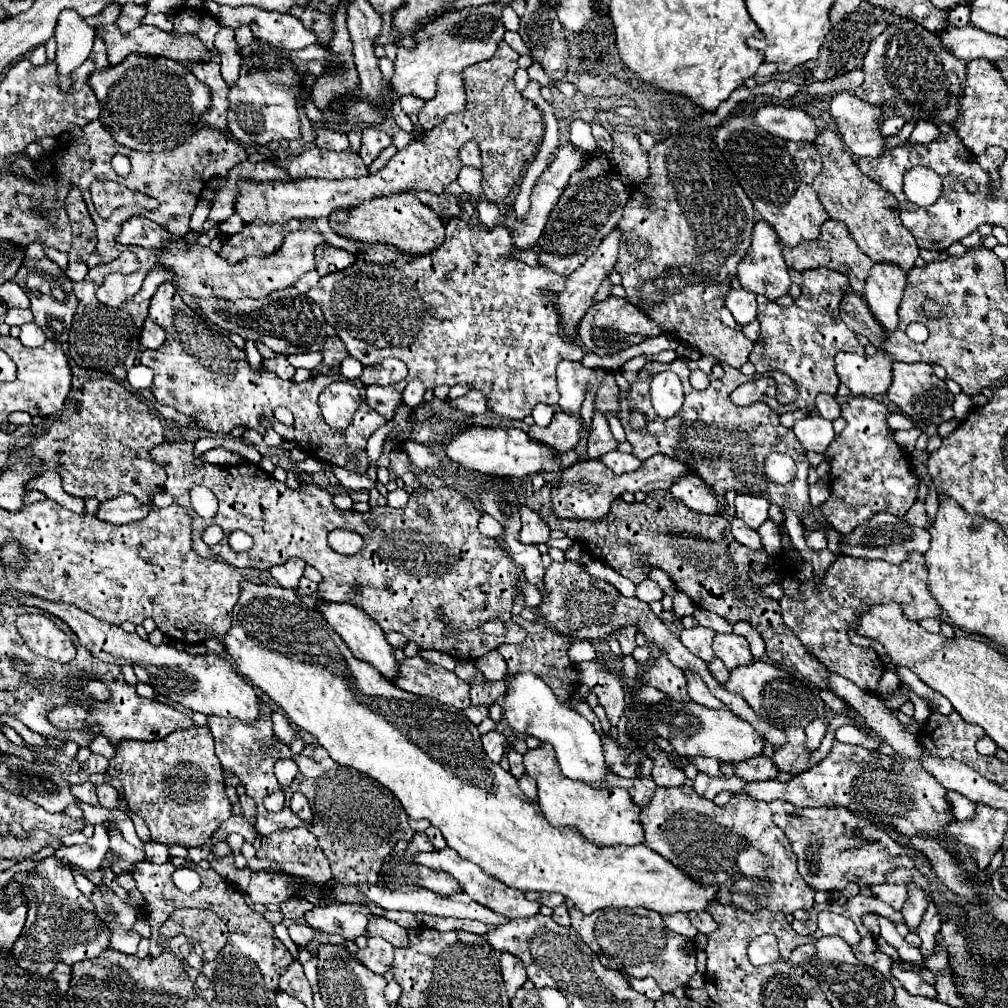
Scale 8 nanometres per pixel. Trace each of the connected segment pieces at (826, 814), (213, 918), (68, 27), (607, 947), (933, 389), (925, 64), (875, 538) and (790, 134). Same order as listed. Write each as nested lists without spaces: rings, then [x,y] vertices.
[[[772,801],[772,821],[790,839],[792,851],[798,859],[800,877],[814,891],[842,891],[846,885],[882,885],[886,875],[896,867],[914,867],[912,855],[896,843],[886,831],[878,829],[870,819],[854,815],[846,807],[816,807],[800,809],[790,803]]]
[[[176,909],[160,927],[160,941],[166,941],[178,933],[198,941],[206,961],[214,961],[228,939],[226,925],[210,909]]]
[[[62,11],[54,37],[58,85],[62,91],[70,91],[70,73],[88,59],[96,31],[84,19],[80,19],[76,11]]]
[[[570,909],[572,927],[582,941],[598,955],[600,963],[630,977],[652,977],[664,993],[686,987],[688,979],[696,973],[694,941],[670,931],[662,915],[648,909],[600,909],[584,915],[580,909]]]
[[[894,363],[894,381],[888,389],[888,399],[900,407],[900,411],[908,417],[912,417],[916,423],[944,423],[954,419],[954,411],[952,411],[952,403],[954,403],[954,395],[948,391],[946,383],[942,379],[938,379],[932,373],[932,367],[928,363]]]
[[[900,19],[900,23],[890,25],[870,43],[864,57],[864,73],[866,79],[856,93],[864,101],[880,105],[884,119],[902,115],[906,121],[932,121],[934,125],[958,119],[966,63],[948,53],[934,33],[910,23],[910,19]]]
[[[888,513],[872,515],[872,519],[868,519],[868,523],[862,523],[860,527],[856,527],[856,531],[852,531],[852,535],[840,537],[840,551],[844,555],[864,557],[864,559],[884,559],[884,561],[896,563],[896,565],[902,563],[910,551],[926,553],[928,547],[930,547],[928,531],[924,531],[920,527],[912,527],[906,521],[902,521],[900,517],[894,517]]]
[[[762,107],[756,111],[756,123],[764,131],[790,141],[814,141],[818,137],[814,119],[800,109]]]

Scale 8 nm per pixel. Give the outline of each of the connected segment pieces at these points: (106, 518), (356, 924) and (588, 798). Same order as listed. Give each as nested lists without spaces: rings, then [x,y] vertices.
[[[116,495],[112,499],[98,503],[96,519],[104,521],[104,523],[112,523],[112,525],[124,525],[130,521],[144,519],[148,515],[148,511],[150,511],[150,507],[140,505],[136,501],[136,497],[132,499],[132,495]]]
[[[330,903],[324,907],[314,907],[304,917],[314,929],[336,933],[344,939],[356,939],[360,935],[368,935],[366,931],[372,911],[366,903]]]
[[[542,743],[538,749],[530,749],[524,755],[524,767],[530,777],[538,783],[538,805],[554,827],[574,827],[590,843],[598,847],[604,845],[638,845],[644,841],[644,829],[640,823],[640,807],[632,803],[626,789],[592,789],[586,783],[566,779],[556,763],[556,753],[552,745]]]

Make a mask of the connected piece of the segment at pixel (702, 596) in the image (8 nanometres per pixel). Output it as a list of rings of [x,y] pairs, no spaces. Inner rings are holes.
[[[560,479],[544,483],[544,487],[538,493],[532,493],[524,499],[524,505],[536,507],[538,515],[540,507],[550,509],[548,525],[552,529],[564,531],[574,541],[584,539],[584,535],[592,535],[592,543],[582,543],[584,549],[592,547],[592,551],[586,553],[598,561],[604,561],[636,585],[648,579],[648,569],[662,569],[672,579],[676,589],[686,593],[696,607],[712,611],[732,625],[738,621],[750,623],[762,635],[766,643],[766,655],[774,665],[780,665],[784,669],[796,669],[800,675],[810,679],[812,685],[816,685],[818,689],[832,691],[828,687],[828,669],[784,625],[778,601],[766,597],[760,591],[760,585],[756,585],[750,579],[752,573],[760,575],[766,569],[766,551],[752,551],[742,543],[736,543],[736,539],[732,539],[732,531],[728,531],[730,521],[726,517],[696,513],[684,507],[680,499],[672,499],[670,491],[650,491],[642,503],[626,503],[622,497],[618,497],[616,501],[612,501],[608,515],[598,521],[556,519],[556,515],[552,515],[550,501],[550,489],[556,487],[556,483],[560,483]],[[642,555],[648,557],[644,565],[640,563]]]

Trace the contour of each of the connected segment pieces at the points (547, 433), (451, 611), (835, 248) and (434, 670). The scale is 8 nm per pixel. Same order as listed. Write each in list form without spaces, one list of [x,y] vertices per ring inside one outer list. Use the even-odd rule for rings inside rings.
[[[558,411],[548,427],[532,425],[528,435],[532,439],[552,447],[556,453],[564,453],[580,441],[580,431],[582,431],[582,423],[578,417],[572,417],[568,413]]]
[[[176,441],[176,443],[160,443],[152,447],[150,459],[156,463],[162,463],[166,471],[166,483],[164,491],[174,497],[178,505],[184,505],[184,509],[192,517],[192,549],[200,557],[218,557],[234,567],[248,567],[248,569],[260,569],[268,571],[274,565],[284,563],[290,557],[300,557],[308,565],[316,567],[322,575],[322,583],[318,585],[318,595],[324,601],[332,603],[352,603],[360,609],[364,609],[380,627],[384,633],[398,631],[406,635],[408,641],[414,641],[420,645],[420,649],[436,649],[442,653],[448,653],[456,659],[468,659],[474,661],[488,651],[496,649],[502,643],[522,643],[526,637],[526,631],[520,625],[512,623],[512,605],[516,595],[520,595],[518,583],[520,583],[520,567],[508,559],[508,553],[504,547],[490,537],[484,537],[478,531],[478,521],[482,513],[472,505],[472,501],[456,491],[454,487],[442,487],[438,491],[426,491],[418,489],[410,495],[410,501],[404,509],[400,509],[400,515],[392,507],[384,507],[384,529],[370,529],[364,519],[360,519],[360,513],[356,511],[340,511],[332,505],[332,495],[326,489],[320,489],[314,483],[300,485],[298,489],[290,489],[286,483],[276,481],[270,473],[266,473],[262,467],[256,467],[254,463],[238,463],[238,465],[210,465],[204,461],[202,467],[196,465],[194,455],[194,443],[190,441]],[[202,485],[208,487],[216,499],[218,499],[218,513],[214,519],[202,519],[190,505],[190,489]],[[418,505],[426,505],[430,511],[430,517],[420,517],[416,513]],[[208,525],[220,525],[224,531],[224,539],[212,547],[208,547],[202,541],[202,533]],[[236,529],[242,529],[254,539],[254,547],[244,553],[234,553],[228,547],[228,535]],[[334,529],[348,529],[364,539],[364,547],[356,553],[356,557],[346,557],[336,553],[328,547],[326,537]],[[358,583],[362,587],[360,593],[352,589],[352,585]],[[436,611],[442,611],[444,617],[438,619]],[[488,619],[502,619],[508,633],[502,637],[484,635],[478,631],[480,621]],[[444,623],[450,623],[454,629],[446,629]]]
[[[826,221],[822,225],[822,231],[820,231],[820,237],[816,241],[806,241],[806,243],[800,243],[798,247],[782,247],[782,253],[784,253],[784,259],[786,259],[786,265],[794,271],[804,271],[804,269],[818,269],[818,267],[826,267],[826,269],[832,269],[832,271],[840,271],[844,273],[848,279],[850,279],[850,287],[858,293],[858,295],[864,295],[864,283],[866,283],[866,277],[872,269],[872,259],[860,251],[860,247],[856,245],[856,241],[852,239],[848,227],[840,221]]]
[[[420,655],[400,661],[398,675],[392,679],[392,683],[402,691],[432,697],[460,711],[470,707],[470,685],[458,679],[452,671],[446,671],[440,665],[432,665]]]

